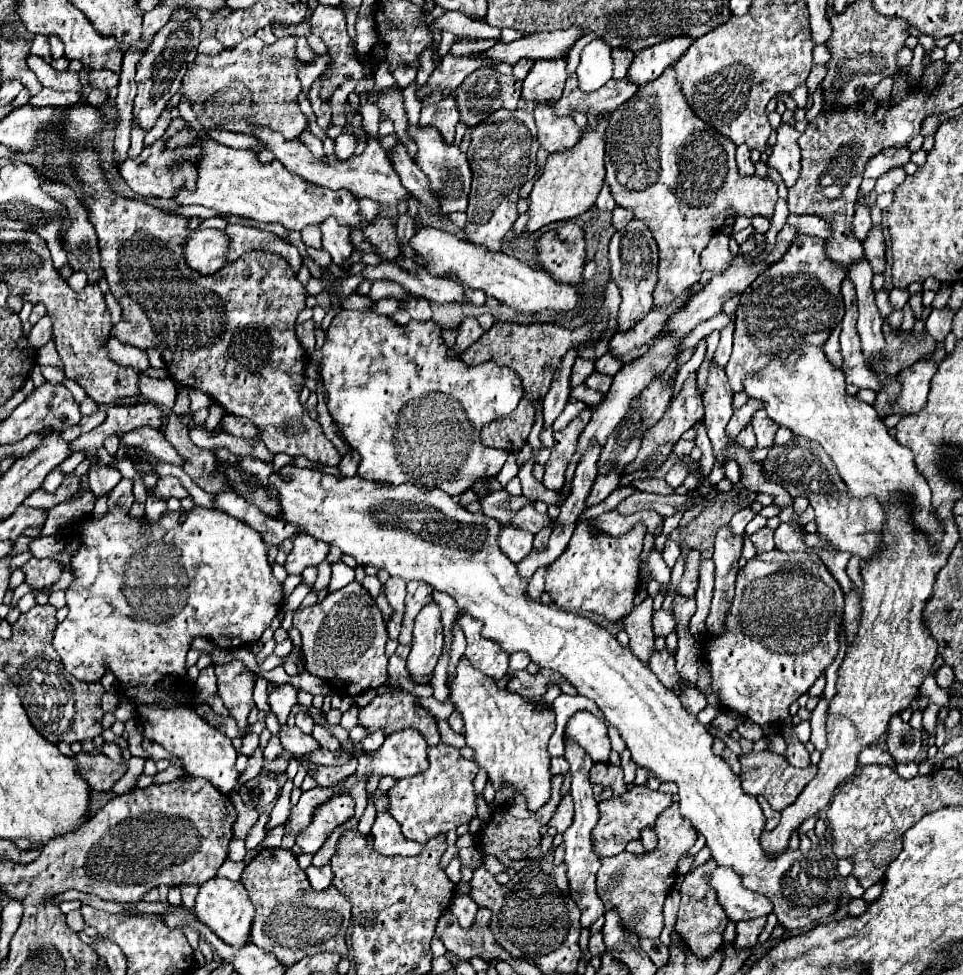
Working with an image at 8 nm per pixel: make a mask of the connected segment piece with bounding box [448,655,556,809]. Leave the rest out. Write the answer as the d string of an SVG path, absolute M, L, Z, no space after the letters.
M462 655L456 665L456 675L448 683L450 689L450 701L454 703L456 711L460 711L464 725L466 725L466 743L474 749L474 761L488 771L488 779L494 783L496 789L500 789L504 783L510 783L514 791L520 791L528 799L530 809L540 809L550 799L550 755L546 751L548 739L554 733L556 717L550 705L544 705L542 709L536 707L536 703L526 701L520 693L508 691L508 687L498 687L492 677L486 677L480 669L470 665L466 657Z

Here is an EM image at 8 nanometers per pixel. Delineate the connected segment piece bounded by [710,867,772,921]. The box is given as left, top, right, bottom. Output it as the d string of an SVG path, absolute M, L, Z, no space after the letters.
M718 867L710 875L710 885L716 889L718 903L722 905L730 921L756 919L772 913L770 899L766 895L758 895L756 891L746 889L740 883L740 877L728 867Z

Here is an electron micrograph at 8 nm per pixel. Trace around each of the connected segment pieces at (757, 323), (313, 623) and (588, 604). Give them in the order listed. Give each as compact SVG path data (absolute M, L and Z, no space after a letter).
M798 235L794 245L786 251L786 255L776 261L770 269L760 273L742 295L736 309L736 331L734 331L734 351L726 365L726 375L730 381L732 391L742 391L742 381L750 375L760 371L762 367L770 365L774 359L788 359L790 353L802 349L804 345L818 345L822 347L834 327L840 323L844 315L844 301L840 295L840 269L824 255L824 241L820 237Z
M358 581L326 595L322 603L296 611L294 627L302 633L304 669L332 683L336 691L354 697L366 689L378 689L388 681L388 657L384 655L388 641L386 623L376 601Z
M577 523L568 549L546 571L546 593L566 611L592 611L606 617L610 623L622 621L634 609L644 535L644 525L636 525L622 537L610 537L592 523Z

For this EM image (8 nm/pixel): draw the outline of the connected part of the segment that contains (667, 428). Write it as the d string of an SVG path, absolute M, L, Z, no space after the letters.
M696 373L688 375L688 379L682 385L682 391L676 395L674 401L670 401L666 413L662 419L646 431L642 437L642 447L636 455L636 459L628 465L626 473L640 471L642 465L658 453L662 445L674 445L680 435L690 429L696 421L702 419L704 407L702 407L702 393L696 387Z

